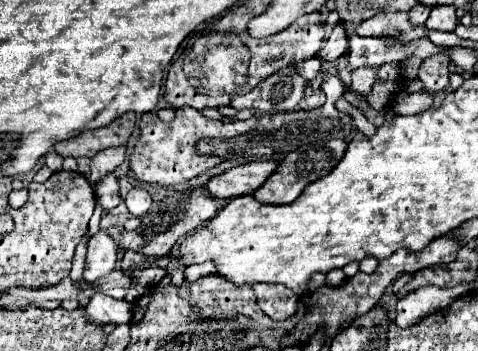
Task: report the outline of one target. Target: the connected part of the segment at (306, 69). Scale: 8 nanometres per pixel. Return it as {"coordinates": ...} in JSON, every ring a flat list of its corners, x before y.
{"coordinates":[[313,57,312,59,298,63,298,67,300,67,300,75,304,75,308,81,312,81,321,69,321,61]]}

